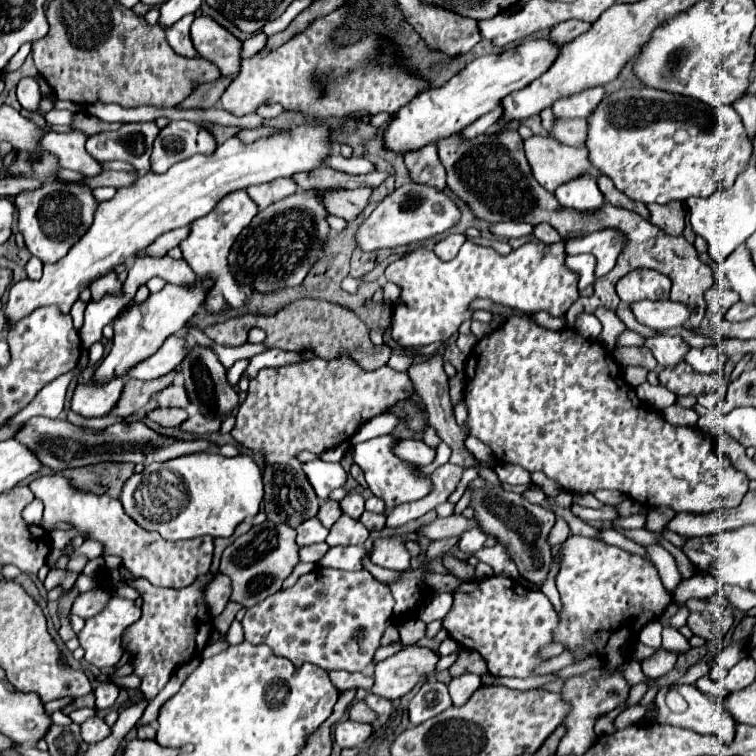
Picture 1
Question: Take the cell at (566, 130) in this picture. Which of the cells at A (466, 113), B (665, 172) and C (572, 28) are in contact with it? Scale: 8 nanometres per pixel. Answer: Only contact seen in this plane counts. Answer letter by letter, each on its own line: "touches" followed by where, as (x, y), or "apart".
A: apart
B: touches (585, 132)
C: apart

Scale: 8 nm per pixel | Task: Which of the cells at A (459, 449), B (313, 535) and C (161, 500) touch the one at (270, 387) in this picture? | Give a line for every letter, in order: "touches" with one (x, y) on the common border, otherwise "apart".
A: touches (410, 381)
B: touches (305, 521)
C: touches (263, 487)

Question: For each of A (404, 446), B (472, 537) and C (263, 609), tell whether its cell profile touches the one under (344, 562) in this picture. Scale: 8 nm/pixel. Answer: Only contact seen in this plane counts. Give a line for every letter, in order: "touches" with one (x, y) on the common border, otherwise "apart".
A: apart
B: apart
C: touches (338, 569)

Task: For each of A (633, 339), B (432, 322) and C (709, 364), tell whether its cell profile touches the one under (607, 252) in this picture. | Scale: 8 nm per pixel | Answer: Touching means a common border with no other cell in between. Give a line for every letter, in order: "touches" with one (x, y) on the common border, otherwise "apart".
A: apart
B: touches (564, 248)
C: apart

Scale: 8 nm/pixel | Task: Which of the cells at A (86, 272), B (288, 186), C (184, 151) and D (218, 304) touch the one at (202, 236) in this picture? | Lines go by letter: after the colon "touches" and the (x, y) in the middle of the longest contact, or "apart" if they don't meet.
A: touches (216, 204)
B: touches (251, 199)
C: apart
D: touches (222, 296)

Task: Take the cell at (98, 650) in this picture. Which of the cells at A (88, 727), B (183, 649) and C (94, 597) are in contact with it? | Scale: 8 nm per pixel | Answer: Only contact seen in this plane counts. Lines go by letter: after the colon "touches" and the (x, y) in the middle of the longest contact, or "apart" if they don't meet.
A: apart
B: touches (129, 627)
C: touches (101, 609)

